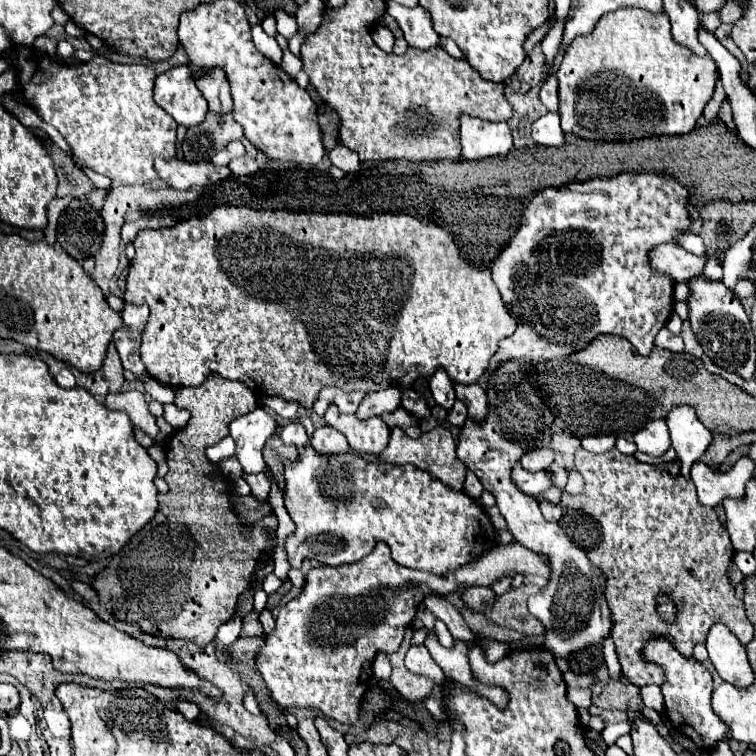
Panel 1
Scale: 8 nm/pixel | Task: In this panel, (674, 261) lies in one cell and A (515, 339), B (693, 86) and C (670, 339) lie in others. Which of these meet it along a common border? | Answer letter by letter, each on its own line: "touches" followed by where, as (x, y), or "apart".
A: touches (655, 270)
B: apart
C: apart

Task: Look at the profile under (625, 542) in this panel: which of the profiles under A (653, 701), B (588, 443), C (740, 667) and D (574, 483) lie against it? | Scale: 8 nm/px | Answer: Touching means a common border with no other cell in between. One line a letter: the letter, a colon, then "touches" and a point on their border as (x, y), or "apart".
A: touches (649, 684)
B: touches (599, 453)
C: touches (728, 629)
D: touches (583, 483)

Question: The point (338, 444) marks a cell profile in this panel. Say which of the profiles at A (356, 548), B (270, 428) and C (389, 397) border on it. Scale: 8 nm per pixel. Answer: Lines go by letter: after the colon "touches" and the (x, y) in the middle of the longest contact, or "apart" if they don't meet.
A: touches (326, 454)
B: apart
C: apart

